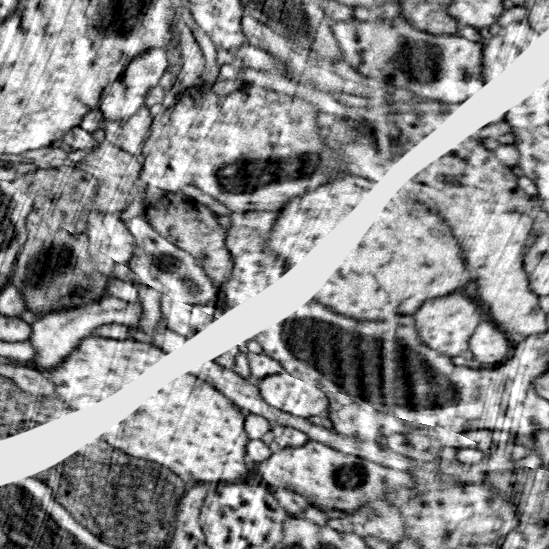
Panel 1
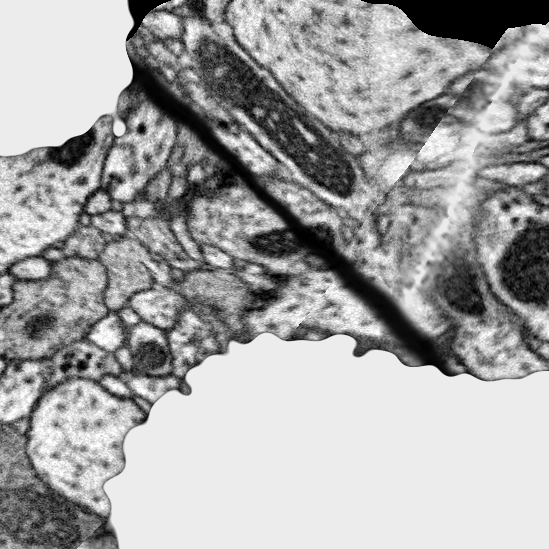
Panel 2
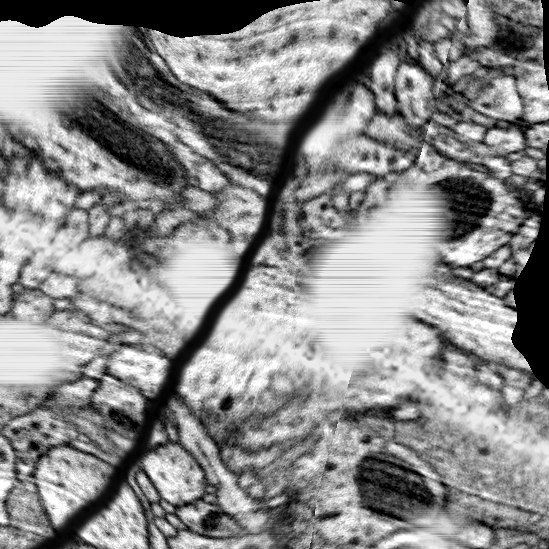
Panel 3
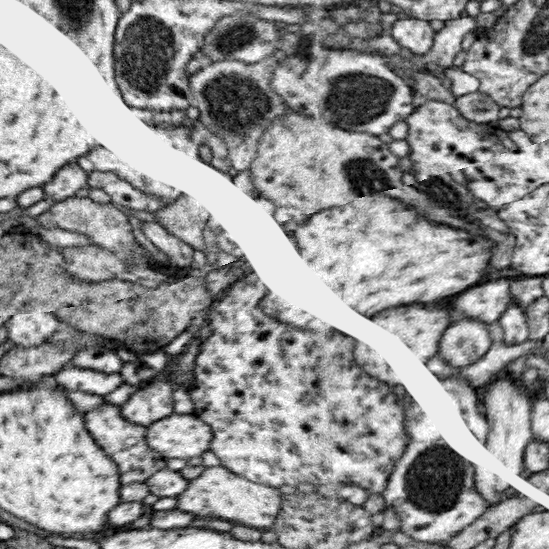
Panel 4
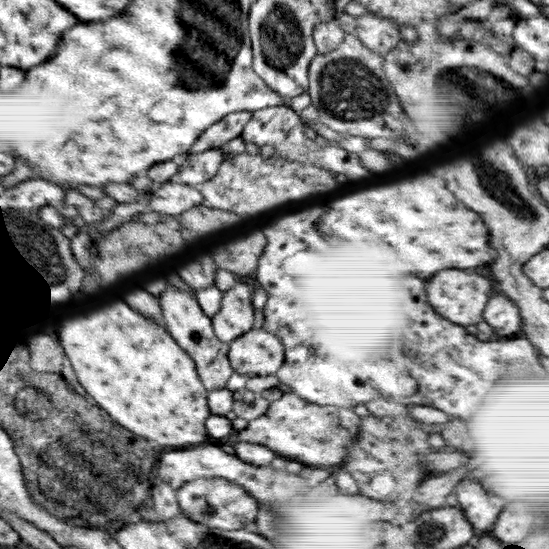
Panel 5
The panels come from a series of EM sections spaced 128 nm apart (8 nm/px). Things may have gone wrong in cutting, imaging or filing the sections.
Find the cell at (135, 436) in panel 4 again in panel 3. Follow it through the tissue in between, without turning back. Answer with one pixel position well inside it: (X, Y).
(121, 407)

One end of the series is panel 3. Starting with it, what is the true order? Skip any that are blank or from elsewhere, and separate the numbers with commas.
3, 2, 1, 5, 4

